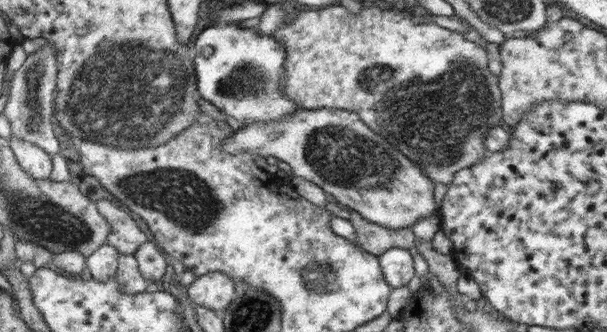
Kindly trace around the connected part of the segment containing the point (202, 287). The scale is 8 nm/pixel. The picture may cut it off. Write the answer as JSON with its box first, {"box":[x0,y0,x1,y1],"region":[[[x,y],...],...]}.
{"box":[188,271,235,311],"region":[[[218,271],[196,277],[188,288],[194,305],[212,311],[226,308],[230,304],[228,300],[232,298],[232,294],[235,294],[234,280]]]}

